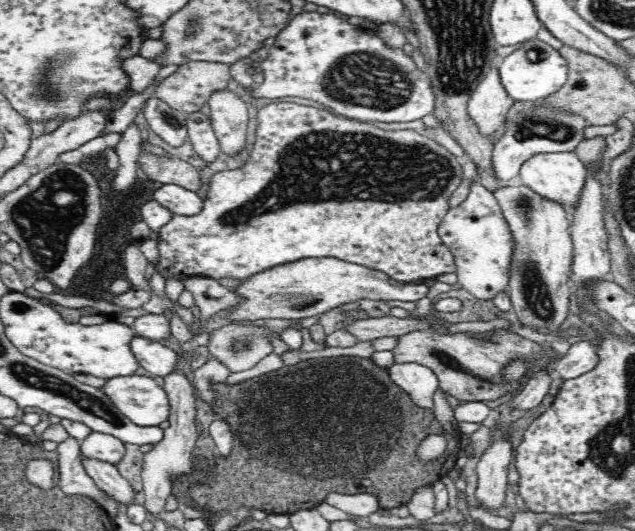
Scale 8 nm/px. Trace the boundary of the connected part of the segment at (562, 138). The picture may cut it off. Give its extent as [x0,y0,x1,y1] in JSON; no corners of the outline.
[492,99,588,181]

